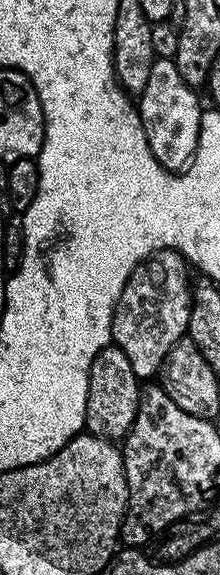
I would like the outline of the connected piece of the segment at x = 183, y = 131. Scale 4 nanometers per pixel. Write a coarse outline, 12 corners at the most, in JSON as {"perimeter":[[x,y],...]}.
{"perimeter":[[154,59],[139,111],[151,154],[190,167],[203,105],[177,63]]}

